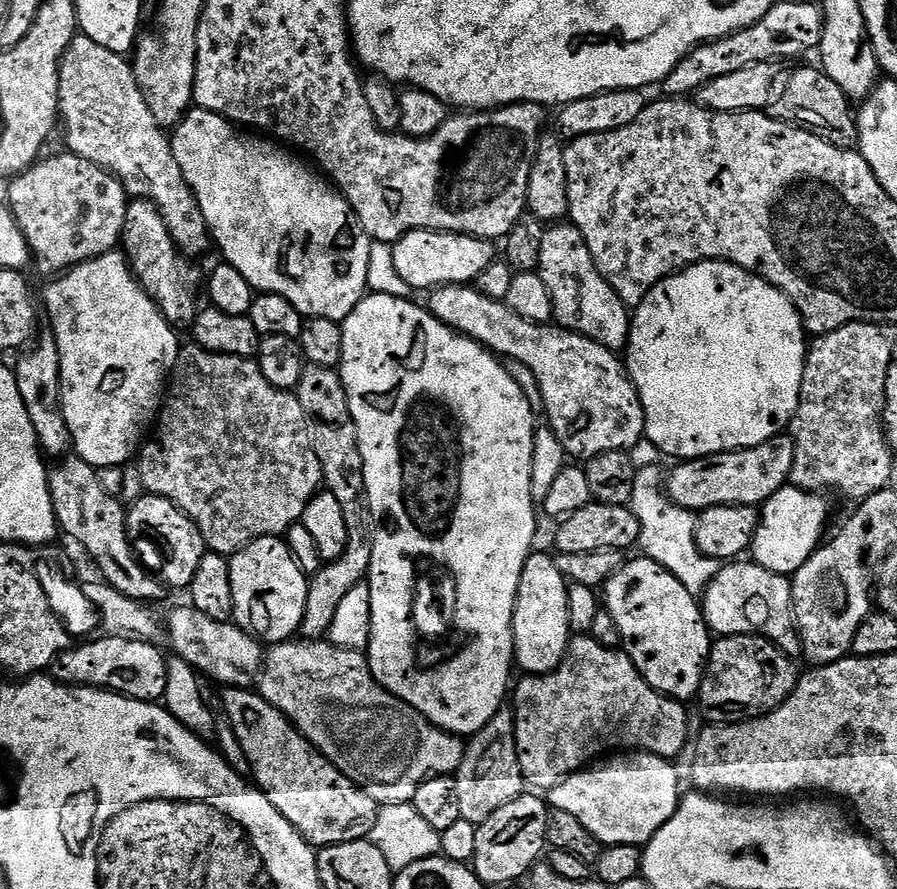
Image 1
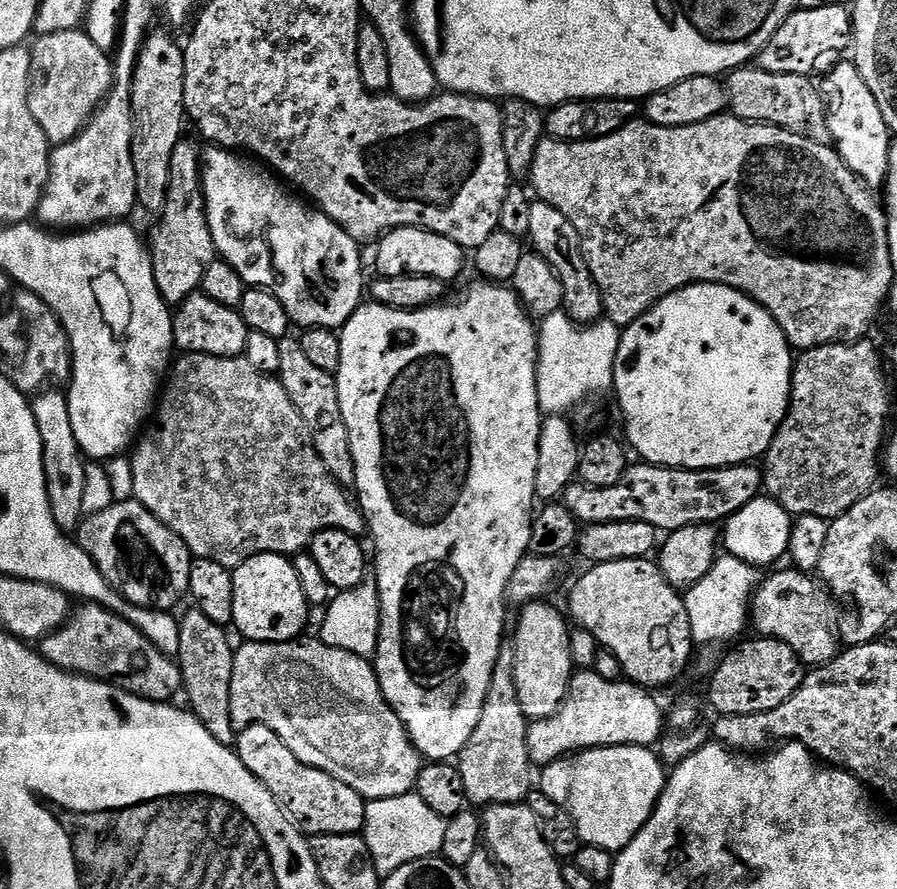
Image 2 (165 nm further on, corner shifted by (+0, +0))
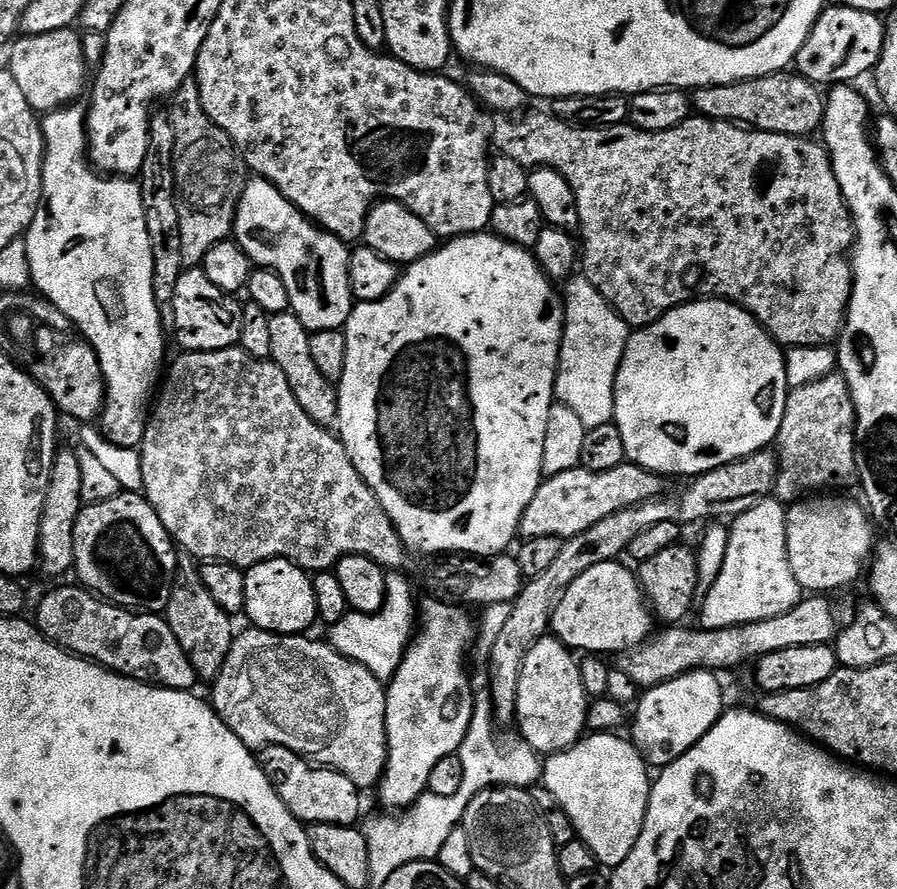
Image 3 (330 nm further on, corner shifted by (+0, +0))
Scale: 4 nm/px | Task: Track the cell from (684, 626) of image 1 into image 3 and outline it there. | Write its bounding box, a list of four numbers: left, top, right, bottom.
[551,560,654,654]

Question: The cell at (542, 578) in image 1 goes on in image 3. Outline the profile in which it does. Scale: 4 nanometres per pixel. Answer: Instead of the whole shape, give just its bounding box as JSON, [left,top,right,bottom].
[516,634,590,757]

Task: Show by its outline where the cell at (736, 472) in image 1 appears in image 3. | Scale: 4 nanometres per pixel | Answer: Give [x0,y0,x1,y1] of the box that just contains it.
[518,462,665,540]

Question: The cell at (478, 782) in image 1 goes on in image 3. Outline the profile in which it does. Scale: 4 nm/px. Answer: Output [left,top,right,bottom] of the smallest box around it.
[486,451,780,726]

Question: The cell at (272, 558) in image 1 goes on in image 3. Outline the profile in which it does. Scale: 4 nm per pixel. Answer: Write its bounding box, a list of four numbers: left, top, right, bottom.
[244,560,318,636]

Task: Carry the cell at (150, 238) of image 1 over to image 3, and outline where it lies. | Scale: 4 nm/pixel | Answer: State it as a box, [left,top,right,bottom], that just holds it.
[170,78,250,266]

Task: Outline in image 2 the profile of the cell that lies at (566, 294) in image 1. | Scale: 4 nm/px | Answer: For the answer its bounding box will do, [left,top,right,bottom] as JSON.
[527,199,605,324]

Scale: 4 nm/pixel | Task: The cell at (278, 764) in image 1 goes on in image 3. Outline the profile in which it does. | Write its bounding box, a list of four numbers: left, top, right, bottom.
[258,744,362,826]

